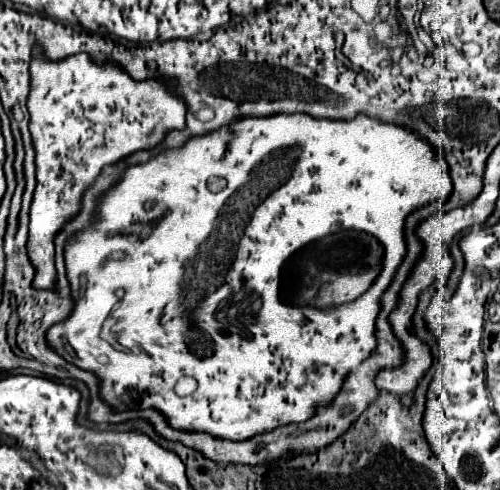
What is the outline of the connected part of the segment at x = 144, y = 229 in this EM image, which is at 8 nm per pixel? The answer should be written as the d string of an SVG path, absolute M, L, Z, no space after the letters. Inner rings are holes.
M281 114L281 116L265 116L265 118L253 118L253 120L249 120L247 116L239 120L241 124L237 124L233 132L209 132L209 136L193 136L193 140L187 140L187 144L183 144L181 148L173 148L173 152L161 152L161 156L155 154L145 164L127 166L121 174L121 180L111 190L107 190L105 194L97 198L91 224L85 230L77 232L73 240L67 240L65 250L63 250L67 280L69 280L71 296L73 296L73 312L61 324L55 324L53 328L49 328L45 336L45 340L49 340L49 348L53 348L55 352L61 352L61 356L65 356L65 362L77 368L85 368L89 372L97 372L97 378L101 380L99 396L101 400L105 400L105 404L109 404L109 408L113 408L113 412L127 412L127 410L133 410L133 406L137 410L157 408L157 412L165 412L165 416L169 416L171 428L177 428L181 432L205 432L209 436L217 436L219 440L245 440L245 436L255 436L257 432L271 432L273 428L279 428L281 424L301 424L309 420L309 416L313 416L313 412L317 412L321 404L329 404L329 400L337 396L337 392L341 390L341 380L345 380L345 376L349 376L349 372L353 372L353 368L357 368L361 360L367 360L369 356L373 356L373 352L377 352L377 338L375 338L377 322L375 320L381 310L381 296L389 288L393 280L393 272L397 272L397 268L401 266L401 260L405 260L405 216L409 216L409 212L417 208L423 208L425 204L445 200L453 192L453 182L451 182L447 164L441 160L441 156L437 156L437 152L433 152L433 148L429 148L429 144L425 144L425 140L421 140L421 136L413 136L409 128L397 128L397 124L381 124L381 120L371 120L367 116L355 116L353 120L313 120L313 116ZM213 176L225 178L227 184L221 192L209 190L207 180ZM149 200L155 202L153 210L145 210L145 204ZM341 230L367 232L376 236L381 246L385 248L385 264L383 264L381 276L375 280L375 284L369 289L369 294L364 293L359 300L342 304L331 310L321 310L307 306L307 304L293 304L293 300L281 300L281 272L285 272L285 260L289 260L292 254L301 252L305 244L321 240L329 236L329 232L341 232ZM113 252L123 252L123 256L119 260L107 260L109 254ZM183 278L187 284L185 292L181 286ZM117 290L125 290L125 308L117 308L119 304L119 298L115 296ZM109 314L119 318L113 328L115 340L119 334L127 336L129 330L135 332L139 326L137 350L125 348L125 340L123 344L121 340L117 340L117 348L113 348L111 342L99 338L101 326ZM193 318L195 318L195 328L199 330L189 330L187 320L193 320ZM181 376L191 376L197 380L197 390L193 394L189 396L175 394L173 388ZM127 396L135 404L127 404Z

